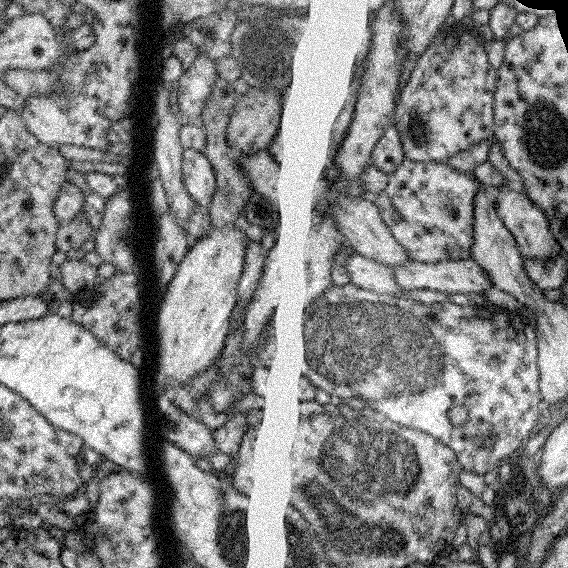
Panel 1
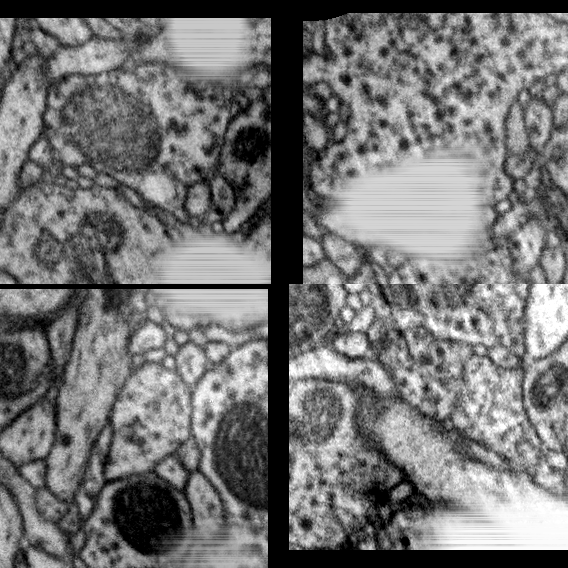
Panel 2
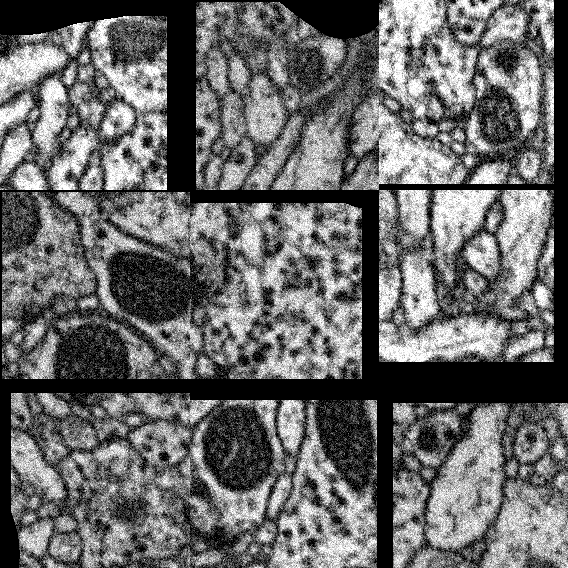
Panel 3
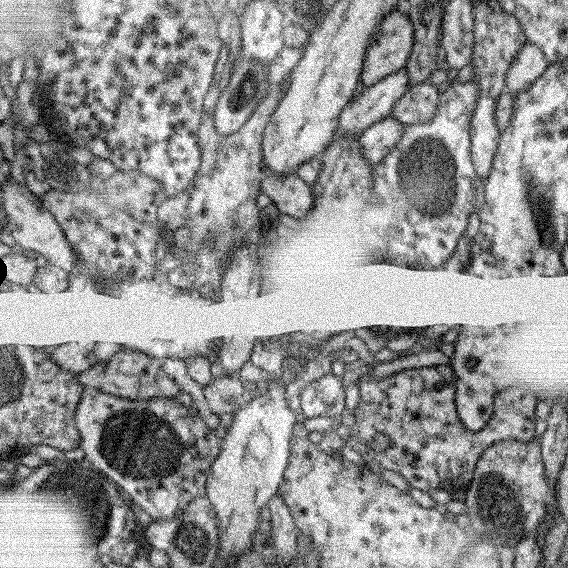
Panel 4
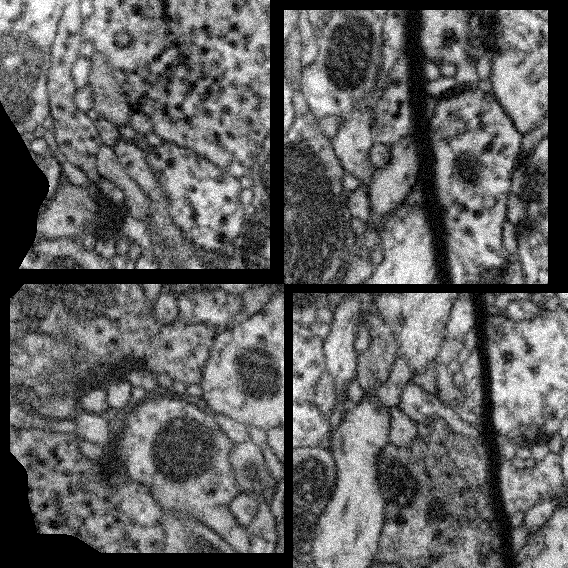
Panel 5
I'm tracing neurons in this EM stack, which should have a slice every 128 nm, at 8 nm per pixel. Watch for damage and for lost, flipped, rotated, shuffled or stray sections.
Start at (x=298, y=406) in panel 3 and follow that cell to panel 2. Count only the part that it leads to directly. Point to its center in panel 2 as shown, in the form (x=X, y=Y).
(x=207, y=509)

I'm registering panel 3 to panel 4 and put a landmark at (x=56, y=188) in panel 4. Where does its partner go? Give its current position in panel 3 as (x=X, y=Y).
(x=69, y=449)

